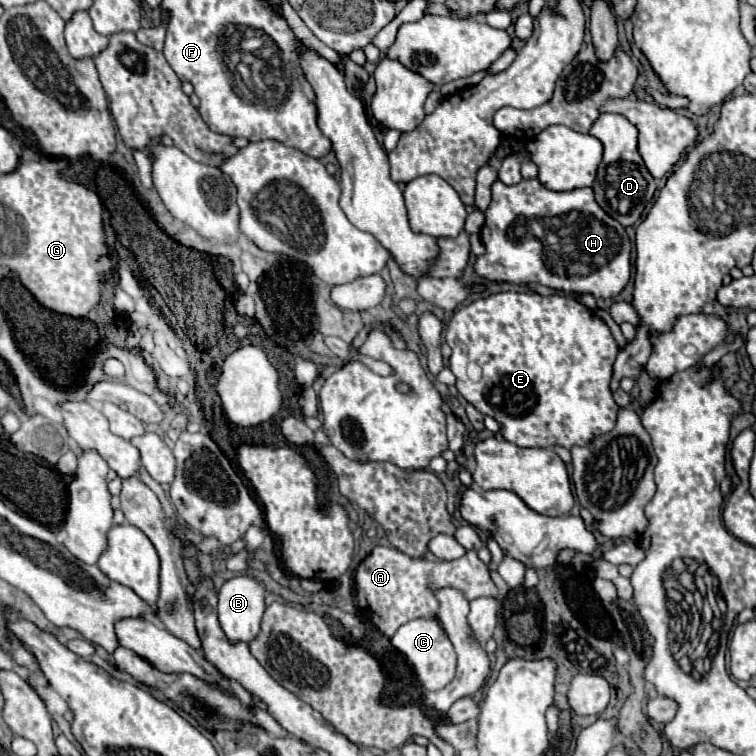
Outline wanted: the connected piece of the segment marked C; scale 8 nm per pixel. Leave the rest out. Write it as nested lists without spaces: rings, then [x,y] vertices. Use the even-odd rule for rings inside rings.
[[[422,617],[422,619],[404,623],[394,635],[394,647],[400,653],[404,653],[406,659],[412,663],[412,667],[426,691],[442,689],[444,685],[448,685],[448,681],[452,681],[452,677],[456,673],[456,651],[436,617]]]

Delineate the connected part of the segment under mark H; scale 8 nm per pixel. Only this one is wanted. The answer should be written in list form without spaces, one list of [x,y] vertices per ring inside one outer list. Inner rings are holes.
[[[500,179],[492,183],[492,201],[486,209],[482,227],[482,243],[486,253],[476,259],[476,271],[488,281],[508,283],[540,283],[550,289],[568,293],[592,295],[596,299],[614,299],[630,281],[630,253],[632,245],[626,229],[600,209],[594,199],[592,187],[572,191],[550,191],[538,179],[522,179],[516,185],[504,185]]]

